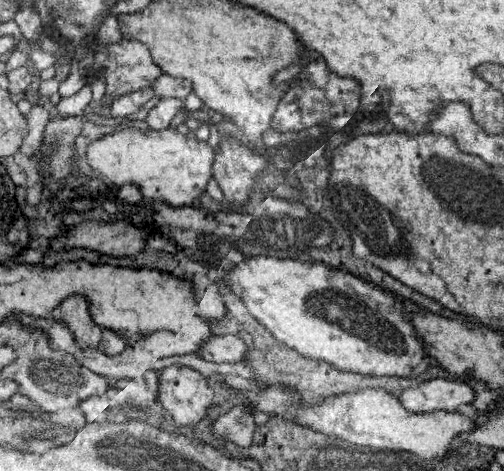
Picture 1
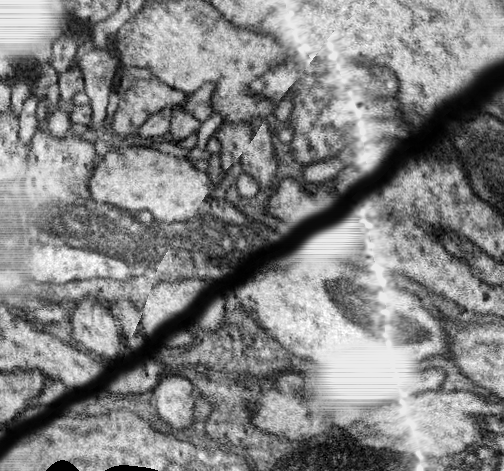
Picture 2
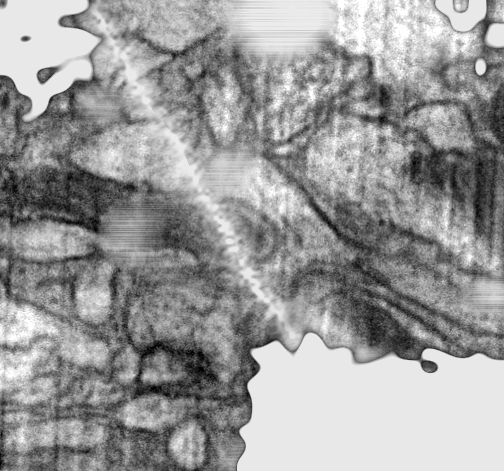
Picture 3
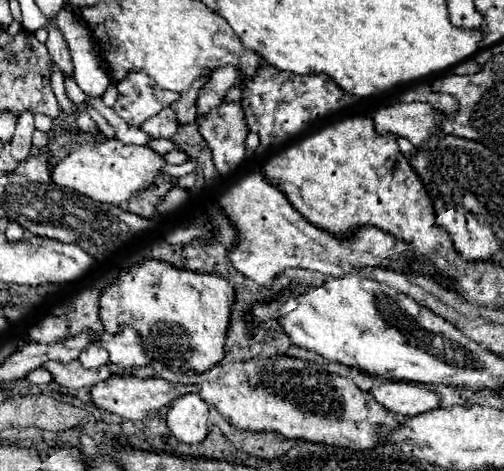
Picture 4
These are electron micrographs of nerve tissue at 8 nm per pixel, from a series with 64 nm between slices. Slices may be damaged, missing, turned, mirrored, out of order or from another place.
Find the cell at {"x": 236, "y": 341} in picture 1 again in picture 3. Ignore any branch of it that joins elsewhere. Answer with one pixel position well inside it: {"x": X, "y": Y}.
{"x": 161, "y": 368}

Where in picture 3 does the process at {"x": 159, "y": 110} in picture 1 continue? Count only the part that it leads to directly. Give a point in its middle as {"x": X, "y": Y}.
{"x": 174, "y": 81}

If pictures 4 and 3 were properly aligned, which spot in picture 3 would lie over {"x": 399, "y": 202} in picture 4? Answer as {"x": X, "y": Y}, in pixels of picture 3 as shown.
{"x": 417, "y": 201}

